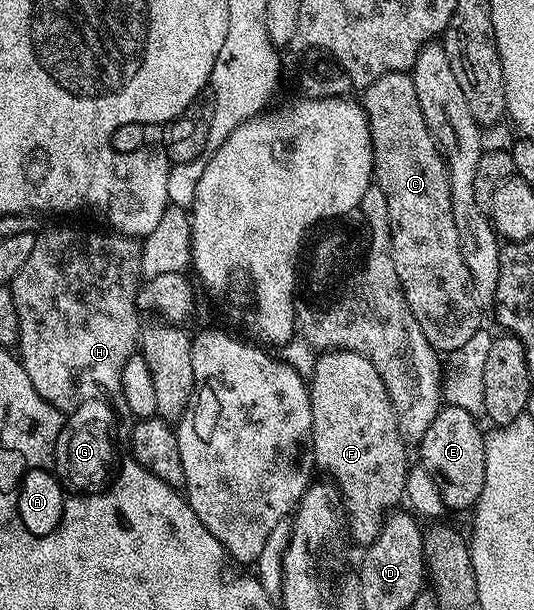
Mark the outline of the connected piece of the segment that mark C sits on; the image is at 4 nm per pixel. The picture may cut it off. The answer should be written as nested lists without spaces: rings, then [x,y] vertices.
[[[408,71],[389,72],[373,80],[373,84],[369,84],[362,94],[361,105],[367,113],[373,144],[373,182],[381,188],[381,192],[385,192],[385,200],[389,200],[391,255],[393,264],[397,264],[397,280],[401,280],[409,312],[417,316],[421,332],[425,332],[425,340],[429,340],[436,352],[456,350],[481,329],[481,306],[475,297],[469,268],[465,268],[465,256],[461,256],[461,240],[457,236],[457,224],[453,220],[453,200],[449,196],[446,161],[435,144],[435,137],[429,132],[429,124],[425,124],[425,116],[421,116],[421,104],[417,104],[417,88],[413,88],[413,80]]]

